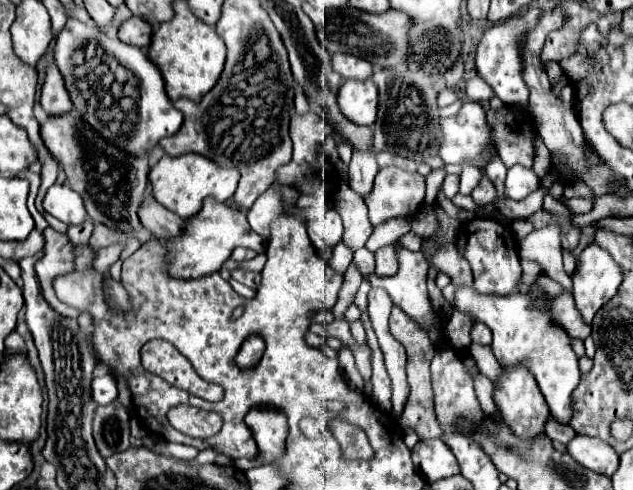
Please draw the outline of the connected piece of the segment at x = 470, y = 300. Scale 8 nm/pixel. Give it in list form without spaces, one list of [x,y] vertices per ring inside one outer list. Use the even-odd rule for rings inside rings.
[[[473,287],[457,289],[457,309],[469,311],[493,331],[491,351],[501,367],[525,367],[533,373],[547,405],[559,423],[569,423],[573,413],[573,391],[579,385],[579,363],[571,349],[571,339],[563,327],[559,327],[545,307],[539,307],[539,299],[527,293],[497,297],[481,295]]]

